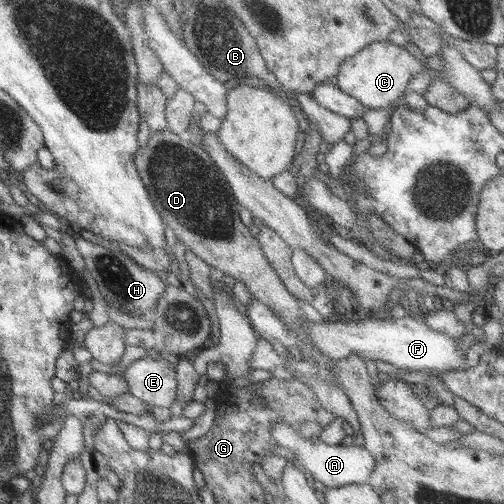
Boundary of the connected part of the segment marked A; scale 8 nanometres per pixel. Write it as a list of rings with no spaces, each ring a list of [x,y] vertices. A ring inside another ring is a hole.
[[[275,423],[274,426],[271,426],[270,438],[275,445],[293,452],[292,460],[297,466],[305,470],[314,482],[321,482],[326,489],[351,483],[363,484],[374,467],[373,457],[362,446],[354,446],[353,444],[349,446],[342,444],[327,445],[318,438],[314,440],[303,438],[285,423]]]

